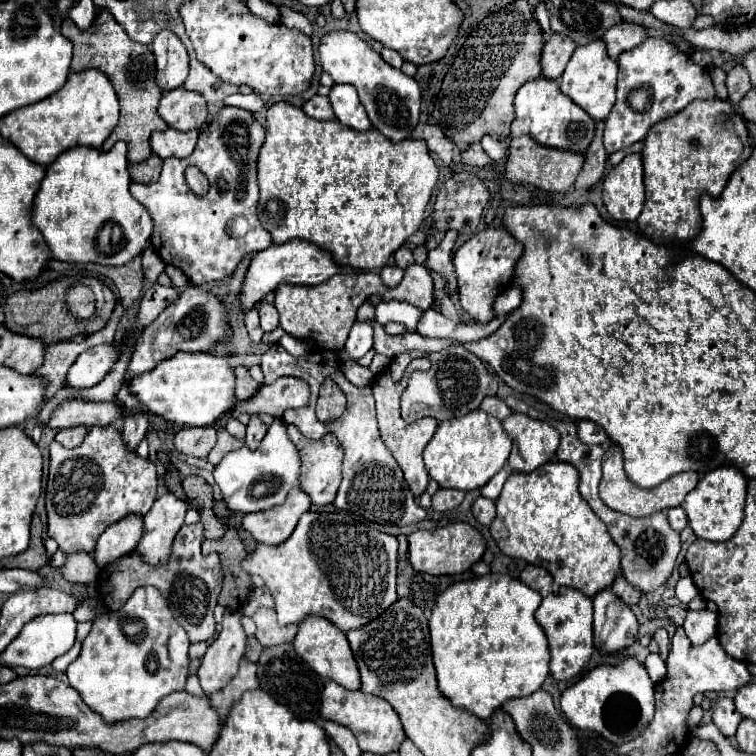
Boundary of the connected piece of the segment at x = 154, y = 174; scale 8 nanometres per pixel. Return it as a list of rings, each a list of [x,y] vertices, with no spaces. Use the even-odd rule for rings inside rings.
[[[155,153],[143,161],[143,163],[137,163],[137,165],[129,165],[129,173],[131,173],[131,179],[135,183],[151,183],[151,181],[157,181],[159,173],[161,173],[161,157],[157,157]]]

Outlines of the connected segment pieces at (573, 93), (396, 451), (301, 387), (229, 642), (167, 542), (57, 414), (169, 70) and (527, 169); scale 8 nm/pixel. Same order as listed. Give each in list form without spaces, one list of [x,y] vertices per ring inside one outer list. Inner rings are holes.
[[[597,39],[591,41],[589,45],[581,45],[575,49],[565,67],[565,73],[559,79],[559,89],[581,109],[585,109],[595,121],[605,121],[615,105],[615,83],[617,83],[617,61],[613,61],[605,53],[605,43]]]
[[[421,357],[421,359],[415,359],[415,361],[409,363],[403,381],[399,381],[397,385],[393,383],[389,371],[381,373],[381,375],[375,377],[375,381],[373,381],[373,393],[375,393],[375,403],[377,403],[377,423],[379,423],[381,439],[383,439],[383,443],[387,445],[387,449],[391,451],[391,455],[395,457],[397,465],[403,469],[405,481],[407,481],[411,493],[415,495],[415,499],[419,499],[419,495],[427,489],[427,483],[429,483],[429,475],[425,473],[425,467],[423,467],[423,449],[425,449],[425,445],[431,441],[431,437],[433,437],[433,433],[435,433],[435,429],[437,429],[437,421],[425,417],[425,419],[415,421],[413,425],[409,425],[409,423],[405,423],[405,421],[401,419],[401,415],[399,415],[399,407],[401,407],[399,403],[401,403],[401,395],[403,395],[403,391],[405,391],[405,387],[407,387],[407,377],[409,377],[413,371],[427,371],[429,367],[431,367],[429,359]]]
[[[279,377],[277,381],[263,385],[257,397],[237,403],[237,409],[233,409],[233,417],[237,417],[239,413],[249,415],[267,413],[271,417],[281,419],[287,409],[303,407],[307,399],[309,399],[309,385],[305,385],[305,381],[295,377]]]
[[[225,611],[223,629],[217,639],[209,645],[205,659],[199,667],[199,681],[205,695],[217,693],[223,689],[239,669],[239,661],[245,653],[245,631],[241,627],[239,611]]]
[[[173,493],[159,497],[151,511],[143,517],[143,537],[139,539],[135,553],[149,565],[163,565],[169,561],[171,545],[177,531],[183,525],[187,503]]]
[[[69,399],[57,405],[51,419],[45,423],[51,429],[65,429],[69,425],[113,425],[115,419],[121,419],[121,407],[117,403],[93,403],[93,401],[81,401],[81,399]]]
[[[163,29],[155,35],[151,43],[151,51],[155,55],[155,81],[163,91],[171,91],[175,87],[181,87],[189,73],[189,57],[185,45],[179,41],[179,37]]]
[[[529,135],[515,137],[509,145],[509,157],[505,165],[505,179],[515,185],[531,185],[545,193],[563,193],[567,191],[575,177],[579,175],[583,167],[585,157],[577,153],[561,153],[557,149],[545,149],[543,145],[537,145]]]

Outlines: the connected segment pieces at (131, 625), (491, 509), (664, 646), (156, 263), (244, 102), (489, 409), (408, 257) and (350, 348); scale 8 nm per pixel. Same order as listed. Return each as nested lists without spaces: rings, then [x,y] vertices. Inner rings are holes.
[[[141,587],[119,609],[105,613],[93,621],[91,633],[83,641],[79,657],[67,667],[69,685],[77,689],[81,699],[109,723],[121,723],[129,719],[145,719],[157,707],[159,699],[185,689],[189,667],[189,637],[185,629],[175,621],[165,597],[157,587]]]
[[[479,497],[473,503],[473,515],[477,517],[477,521],[481,525],[491,525],[491,521],[495,519],[495,501],[491,501],[487,497]]]
[[[659,629],[659,631],[653,635],[653,639],[655,639],[657,645],[659,645],[659,653],[661,653],[663,661],[667,661],[667,655],[669,655],[669,637],[667,637],[667,631],[665,631],[665,629]]]
[[[147,249],[147,251],[143,253],[143,271],[145,271],[145,279],[147,279],[149,283],[155,283],[157,277],[159,277],[159,273],[163,273],[163,269],[165,269],[163,259],[161,259],[153,249]]]
[[[235,93],[235,95],[229,95],[223,99],[225,105],[233,105],[233,107],[241,107],[241,109],[247,109],[251,113],[257,113],[263,109],[263,99],[257,95],[257,93],[249,93],[249,95],[241,95],[241,93]]]
[[[487,397],[487,399],[481,403],[481,409],[483,409],[485,413],[497,417],[499,421],[507,419],[507,417],[513,413],[513,411],[505,405],[505,401],[501,401],[501,399],[497,399],[497,397]]]
[[[399,247],[397,249],[397,253],[395,253],[395,263],[397,263],[397,267],[409,267],[409,265],[413,265],[415,261],[413,261],[413,253],[411,253],[411,249],[409,247]]]
[[[355,321],[349,331],[349,339],[345,343],[345,351],[353,359],[359,359],[371,347],[373,347],[373,325],[369,321]]]

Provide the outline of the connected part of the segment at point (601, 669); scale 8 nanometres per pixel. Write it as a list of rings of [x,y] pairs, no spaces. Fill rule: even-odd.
[[[625,659],[619,665],[599,665],[583,679],[563,691],[561,709],[567,721],[577,729],[599,733],[613,745],[623,745],[637,739],[653,719],[655,683],[649,679],[647,669],[635,659]]]

